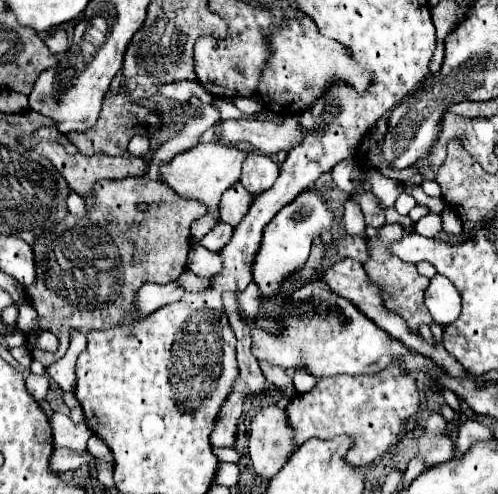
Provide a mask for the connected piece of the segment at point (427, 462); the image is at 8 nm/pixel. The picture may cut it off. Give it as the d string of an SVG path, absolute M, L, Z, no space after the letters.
M432 413L424 423L422 435L418 437L418 457L424 461L424 467L430 469L450 461L452 455L454 445L448 423L440 413Z

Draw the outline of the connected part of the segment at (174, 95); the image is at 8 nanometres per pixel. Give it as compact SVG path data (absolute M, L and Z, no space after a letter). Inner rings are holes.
M174 81L174 83L168 83L168 85L160 85L158 87L160 95L166 97L166 99L174 99L174 101L188 101L192 95L200 97L202 101L210 103L212 101L212 95L196 81Z

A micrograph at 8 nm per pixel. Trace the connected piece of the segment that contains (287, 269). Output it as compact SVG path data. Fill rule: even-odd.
M306 189L276 213L276 217L264 229L262 245L256 255L256 263L252 267L254 281L264 297L276 295L280 291L284 275L290 275L292 271L300 269L306 263L314 239L320 237L322 231L330 231L332 223L334 213L324 199L324 189Z

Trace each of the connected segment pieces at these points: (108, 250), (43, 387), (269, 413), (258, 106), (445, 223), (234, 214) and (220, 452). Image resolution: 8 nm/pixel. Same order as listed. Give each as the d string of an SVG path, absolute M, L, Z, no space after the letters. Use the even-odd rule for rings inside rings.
M148 177L140 179L122 179L122 181L104 181L96 183L96 207L90 207L84 217L68 215L50 235L40 237L32 249L36 255L36 273L38 281L26 289L32 299L32 307L40 315L40 329L50 329L60 339L56 353L46 353L34 349L34 335L28 337L28 349L32 357L44 367L56 363L68 350L72 329L88 335L90 331L106 331L116 327L124 311L130 309L132 295L144 283L170 283L184 269L190 249L190 225L192 221L208 215L208 207L194 199L180 197L172 187L162 181L150 181ZM144 203L146 209L140 211L138 205Z
M30 375L30 377L26 379L26 389L28 389L28 393L30 393L36 401L42 401L42 399L46 397L48 389L50 389L50 385L48 385L48 377L46 377L46 375L42 375L42 377L38 377L38 375Z
M268 405L262 407L250 423L248 453L256 475L274 477L292 453L292 429L288 427L286 411Z
M256 97L234 99L234 105L236 105L242 113L246 113L246 115L252 115L252 113L258 113L258 111L262 111L262 109L264 109L262 101L260 101L260 99L256 99Z
M446 207L446 209L442 211L442 231L448 233L448 235L454 235L454 237L458 237L463 231L460 217L458 217L450 207Z
M236 183L236 187L230 187L220 201L220 219L226 223L238 223L244 213L248 211L250 203L252 203L254 195L248 195L248 191L244 191L244 187L240 183Z
M216 447L214 449L214 453L218 455L218 459L220 461L232 461L232 463L240 463L240 459L242 459L242 453L238 453L234 447L226 447L226 449L222 449L222 447Z

